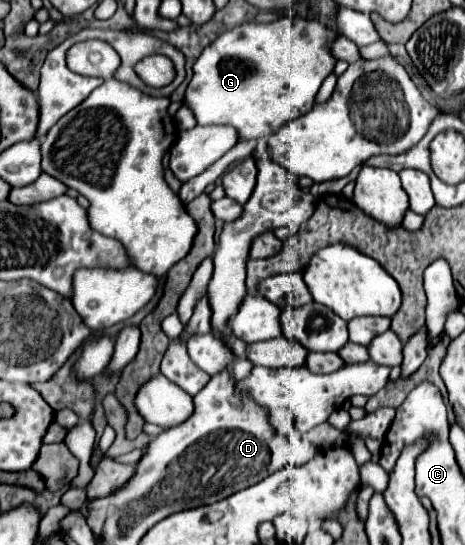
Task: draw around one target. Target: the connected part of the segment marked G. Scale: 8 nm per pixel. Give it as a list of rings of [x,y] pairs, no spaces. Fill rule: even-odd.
[[[284,16],[268,24],[244,22],[226,30],[202,50],[194,64],[194,76],[186,88],[184,102],[198,124],[228,124],[236,128],[238,140],[264,140],[282,128],[284,122],[300,118],[316,104],[316,94],[324,78],[332,74],[336,66],[336,58],[330,52],[330,42],[336,38],[338,34],[318,20],[300,16]]]

